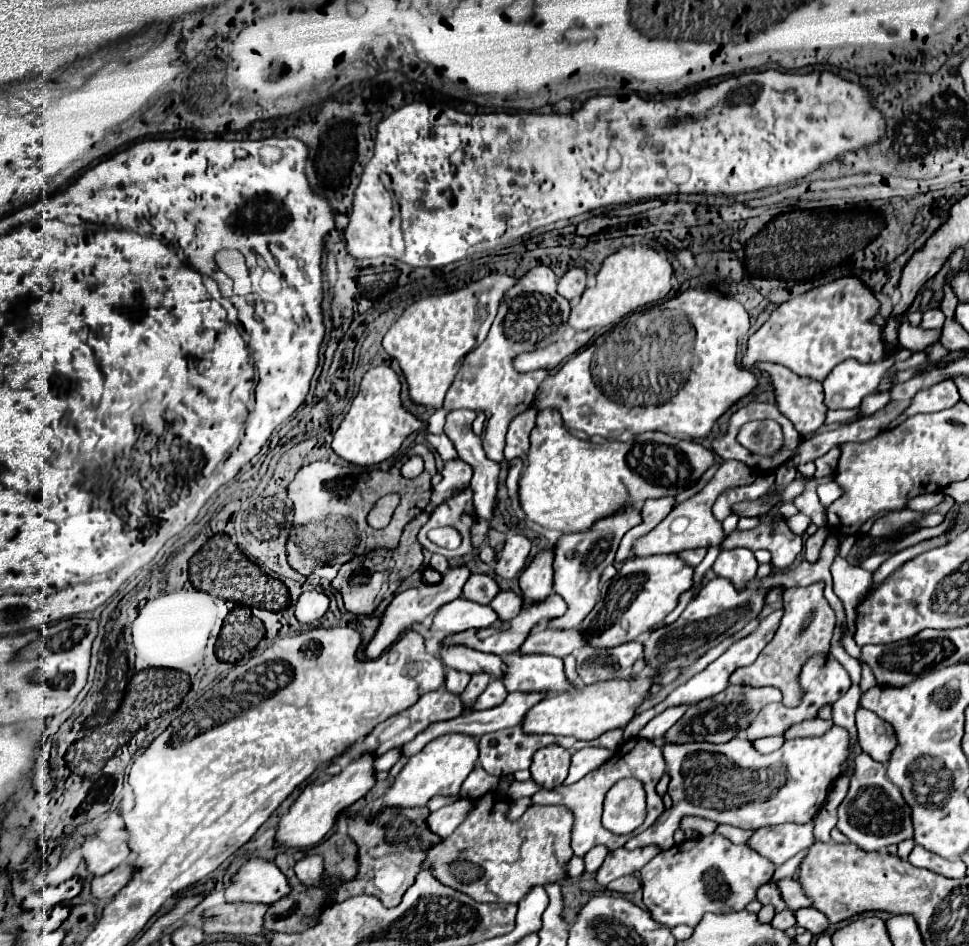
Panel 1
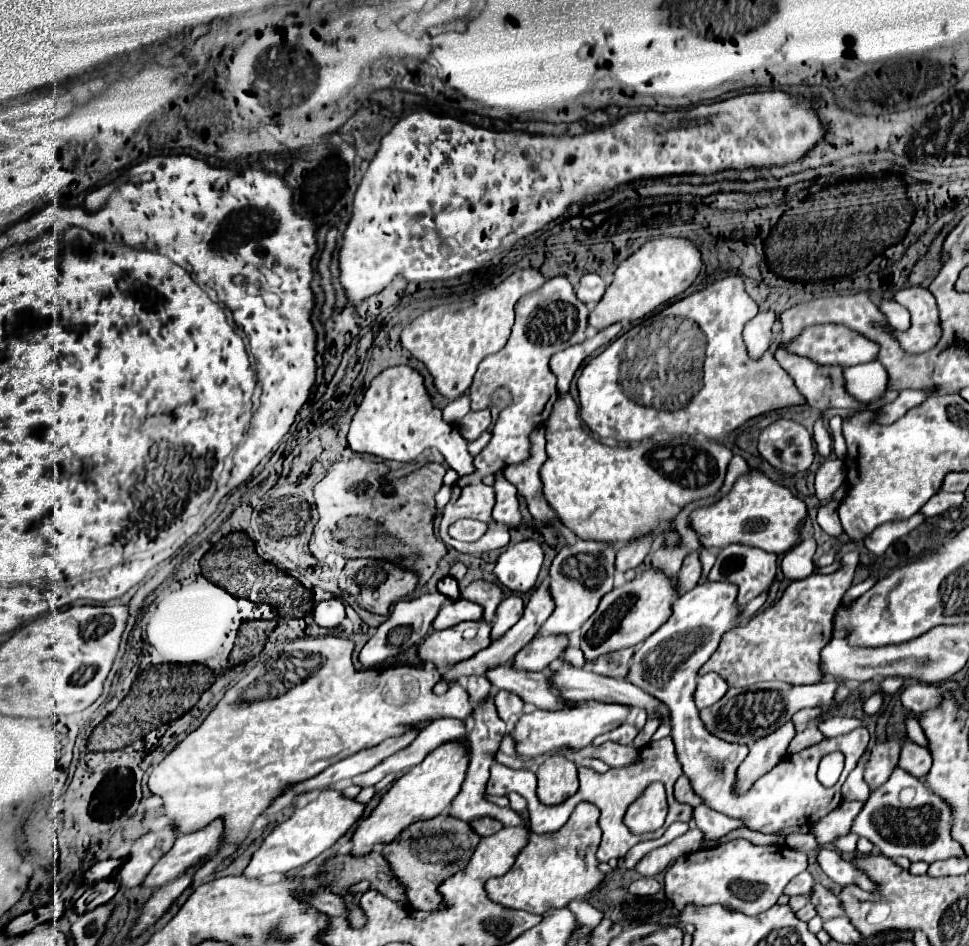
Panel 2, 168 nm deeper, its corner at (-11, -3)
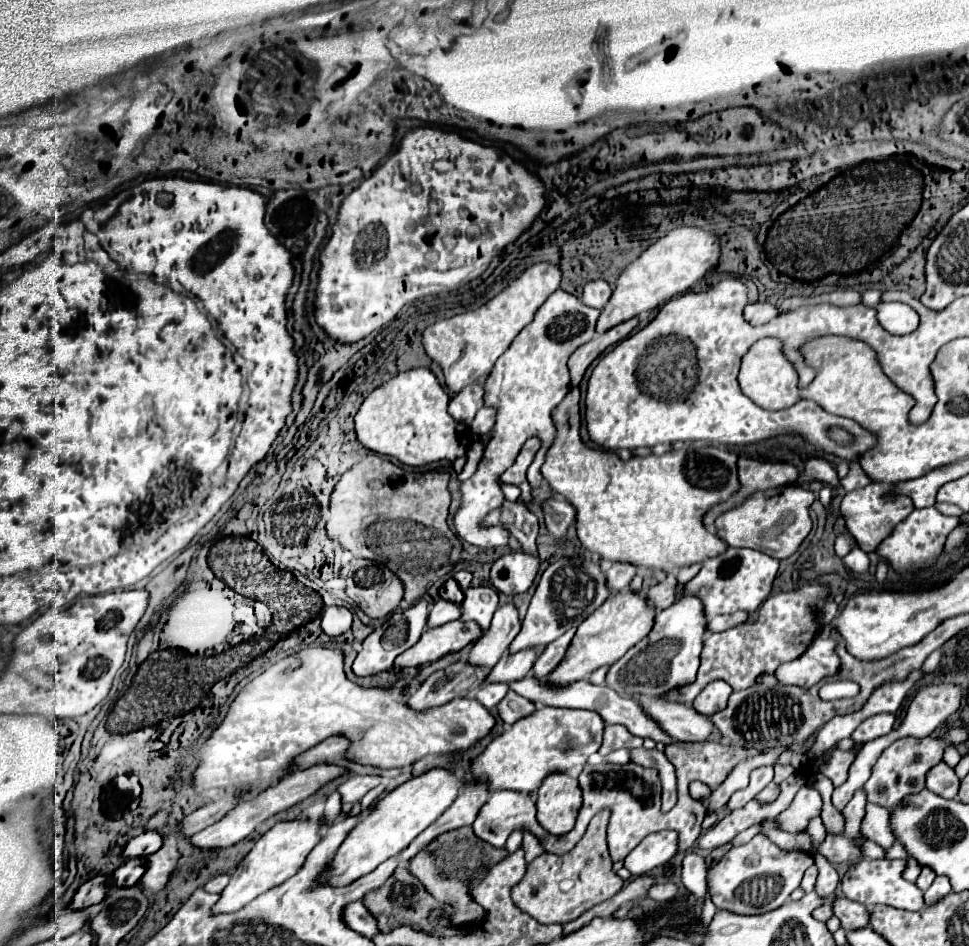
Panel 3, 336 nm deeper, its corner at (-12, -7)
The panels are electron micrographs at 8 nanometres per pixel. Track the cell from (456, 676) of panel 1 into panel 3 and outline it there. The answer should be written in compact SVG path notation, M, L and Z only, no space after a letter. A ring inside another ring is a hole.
M483 684L483 686L475 692L475 698L477 698L487 710L491 710L491 708L495 708L495 706L505 698L507 690L509 690L507 684Z

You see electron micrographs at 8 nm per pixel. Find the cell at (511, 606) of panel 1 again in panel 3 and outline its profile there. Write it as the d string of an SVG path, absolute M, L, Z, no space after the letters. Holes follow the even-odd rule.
M515 604L499 606L493 616L491 628L471 648L467 662L477 664L477 666L485 666L485 668L493 668L493 664L497 664L497 660L503 656L503 652L509 648L509 644L517 636L519 628L521 628L521 622L519 622L519 614L517 614Z

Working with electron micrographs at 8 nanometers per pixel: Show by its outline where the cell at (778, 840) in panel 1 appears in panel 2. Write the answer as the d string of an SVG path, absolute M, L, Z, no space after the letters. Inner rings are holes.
M842 800L840 806L836 806L828 816L824 816L824 820L818 820L812 826L812 832L816 836L816 842L820 846L830 844L836 836L844 836L850 832L854 818L860 814L860 808L864 806L864 802L848 802Z

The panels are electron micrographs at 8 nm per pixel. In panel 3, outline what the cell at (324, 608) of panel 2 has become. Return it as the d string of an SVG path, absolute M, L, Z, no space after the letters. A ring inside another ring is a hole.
M329 606L321 610L321 628L327 636L337 638L351 628L351 612L341 606Z

